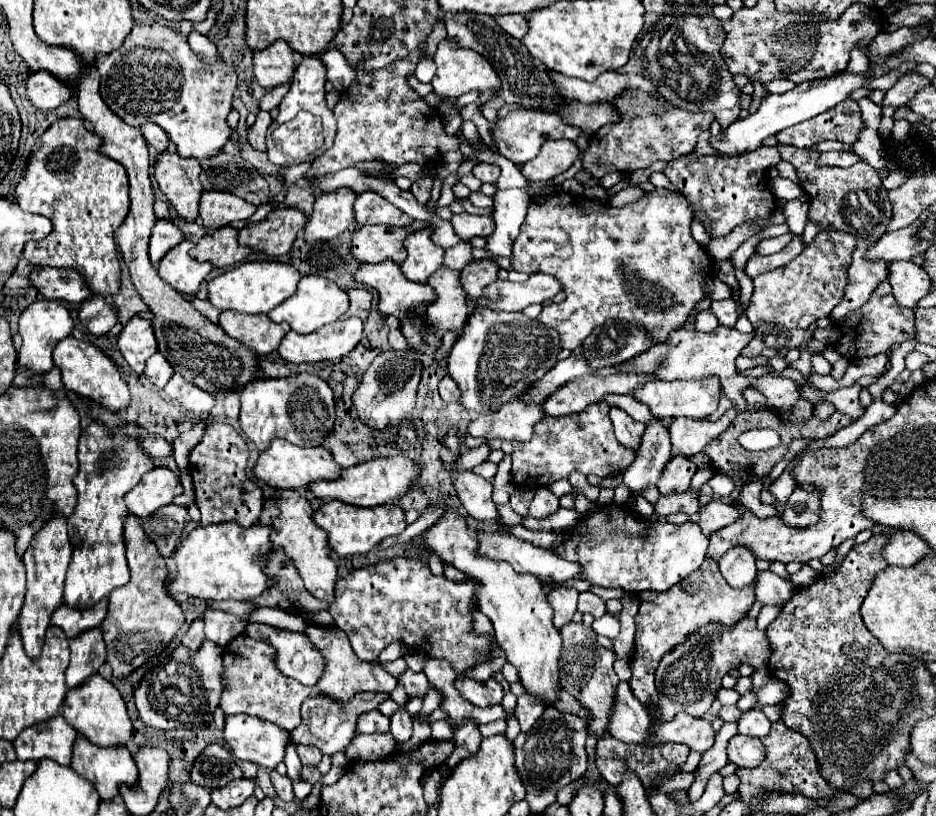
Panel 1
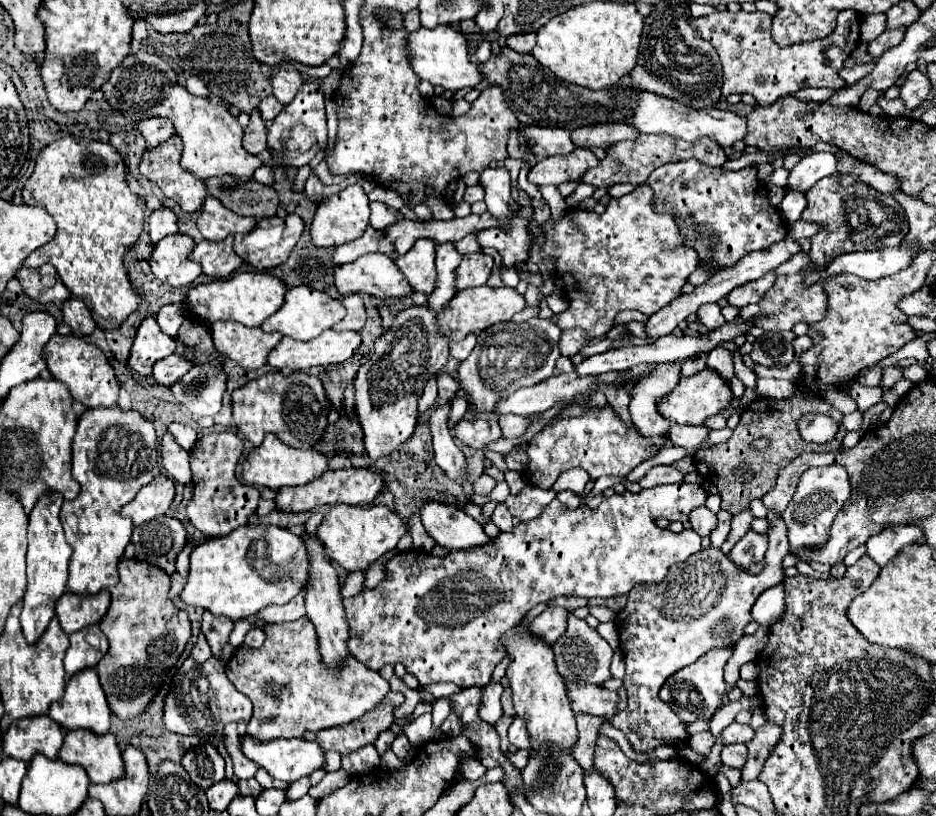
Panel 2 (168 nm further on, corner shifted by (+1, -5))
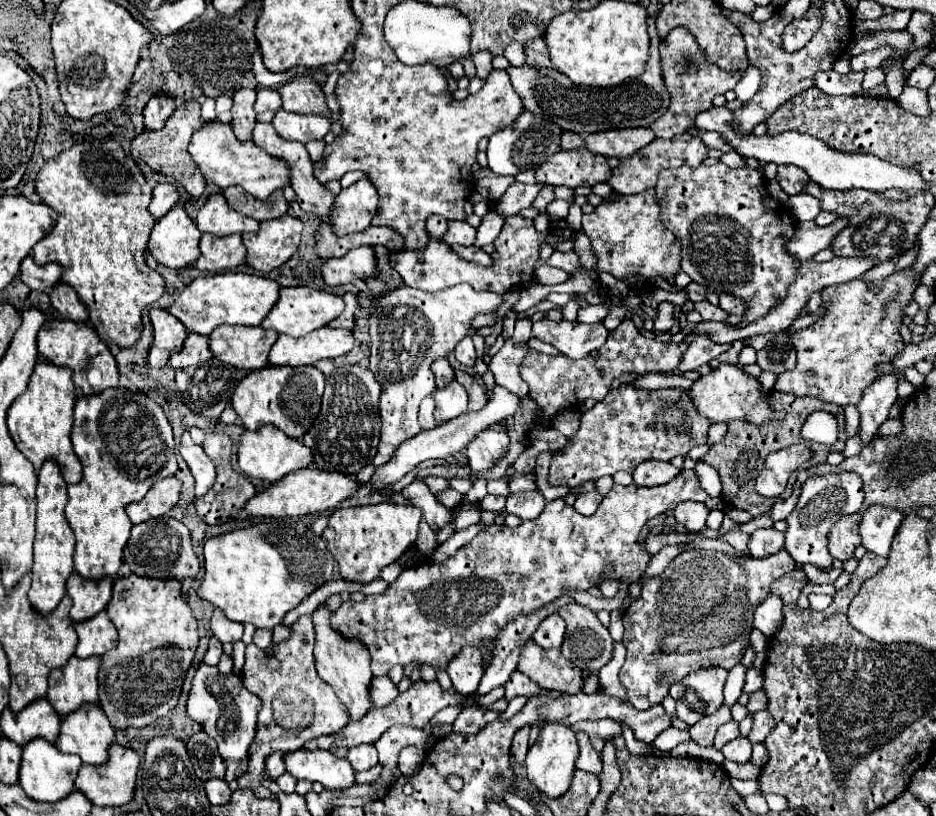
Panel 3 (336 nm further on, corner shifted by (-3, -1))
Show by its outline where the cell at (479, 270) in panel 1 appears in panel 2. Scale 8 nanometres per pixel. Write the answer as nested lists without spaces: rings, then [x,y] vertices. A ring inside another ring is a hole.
[[[473,253],[471,257],[463,257],[459,269],[457,269],[457,289],[469,289],[485,285],[493,271],[493,257],[487,253]]]

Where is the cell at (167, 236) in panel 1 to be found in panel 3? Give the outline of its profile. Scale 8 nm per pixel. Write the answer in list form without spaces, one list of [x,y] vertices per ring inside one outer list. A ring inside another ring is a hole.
[[[157,183],[153,189],[153,199],[149,205],[149,211],[153,213],[155,219],[163,217],[175,203],[179,203],[179,193],[175,185],[171,183]]]

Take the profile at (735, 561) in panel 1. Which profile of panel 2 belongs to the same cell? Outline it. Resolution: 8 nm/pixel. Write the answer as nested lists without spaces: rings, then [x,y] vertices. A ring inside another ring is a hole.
[[[747,531],[747,535],[731,549],[729,559],[741,571],[747,571],[757,561],[763,561],[765,551],[767,551],[767,535],[761,535],[761,533],[755,533],[755,531]]]

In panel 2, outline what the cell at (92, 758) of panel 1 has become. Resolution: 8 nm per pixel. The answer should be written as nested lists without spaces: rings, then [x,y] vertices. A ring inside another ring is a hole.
[[[65,733],[59,759],[69,765],[81,765],[91,783],[111,783],[125,775],[125,763],[115,735],[91,737],[91,733]]]

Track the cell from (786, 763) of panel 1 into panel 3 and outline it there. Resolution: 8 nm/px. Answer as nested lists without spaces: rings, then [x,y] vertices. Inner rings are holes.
[[[767,709],[753,713],[753,727],[751,727],[751,733],[749,733],[749,741],[751,743],[765,741],[767,733],[771,733],[771,729],[773,729],[773,723],[775,721],[773,721],[773,717]]]

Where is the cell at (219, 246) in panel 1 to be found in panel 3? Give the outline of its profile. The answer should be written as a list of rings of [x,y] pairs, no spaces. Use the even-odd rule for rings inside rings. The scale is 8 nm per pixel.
[[[205,233],[199,247],[201,257],[193,263],[195,269],[217,273],[245,263],[245,245],[241,241],[241,235],[237,233],[227,237],[215,237],[211,233]]]

